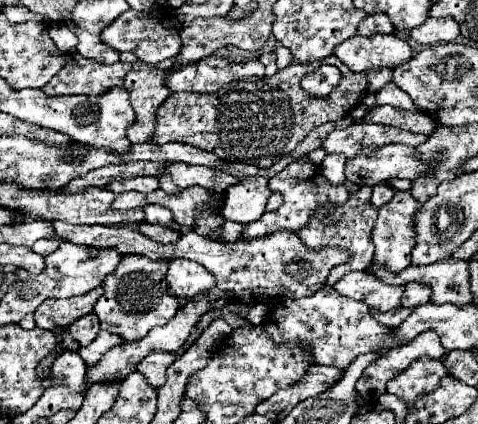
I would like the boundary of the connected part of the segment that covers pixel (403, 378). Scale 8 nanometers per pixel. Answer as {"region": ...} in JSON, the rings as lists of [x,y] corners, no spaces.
{"region":[[[425,356],[425,358],[415,360],[405,372],[401,372],[393,380],[389,380],[387,392],[403,398],[409,406],[409,404],[413,404],[413,400],[417,396],[433,392],[433,388],[437,388],[437,384],[441,382],[441,378],[445,374],[447,374],[447,370],[441,360],[433,360],[433,358]]]}

